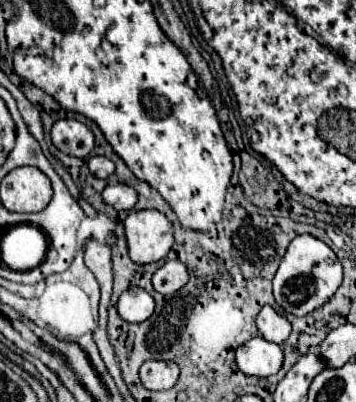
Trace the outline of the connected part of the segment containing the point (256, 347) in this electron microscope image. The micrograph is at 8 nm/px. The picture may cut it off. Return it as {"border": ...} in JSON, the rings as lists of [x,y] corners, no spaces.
{"border":[[[254,336],[236,350],[236,364],[244,374],[270,376],[282,368],[284,350],[280,344],[268,342],[262,336]]]}

